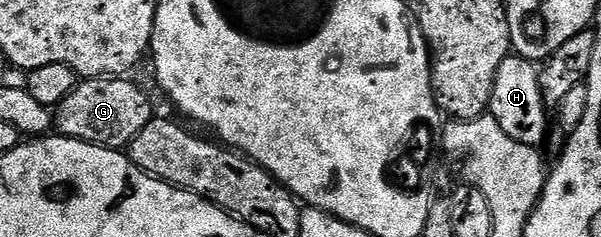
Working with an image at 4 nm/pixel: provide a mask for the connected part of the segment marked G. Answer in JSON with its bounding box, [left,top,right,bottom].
[54,77,154,148]

